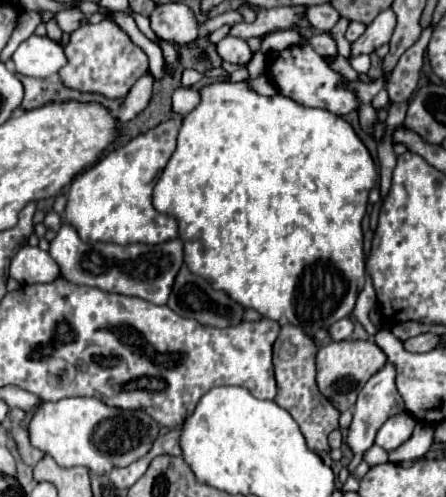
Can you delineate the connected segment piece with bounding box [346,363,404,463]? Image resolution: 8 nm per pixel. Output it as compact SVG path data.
M388 363L358 393L358 401L356 401L356 407L354 407L354 419L352 419L352 425L348 427L348 435L346 435L346 445L352 449L352 453L354 453L352 459L358 459L358 463L362 461L364 453L374 445L374 437L376 437L378 429L382 427L382 423L396 413L404 413L404 403L402 403L402 397L396 391L394 377L396 377L394 365Z

